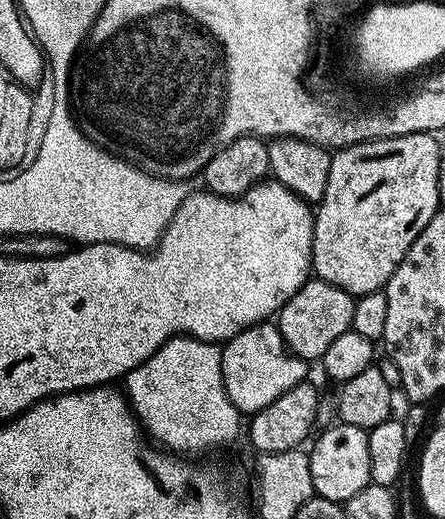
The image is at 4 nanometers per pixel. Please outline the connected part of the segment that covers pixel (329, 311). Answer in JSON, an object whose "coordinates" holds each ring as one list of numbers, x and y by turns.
{"coordinates":[[310,277,295,293,295,297,288,299,281,307,275,326,281,330,285,346,293,354,306,361,317,361,323,353,327,353,327,345,331,345,335,337,351,330,355,313,353,300,354,296,349,292,322,279]]}

